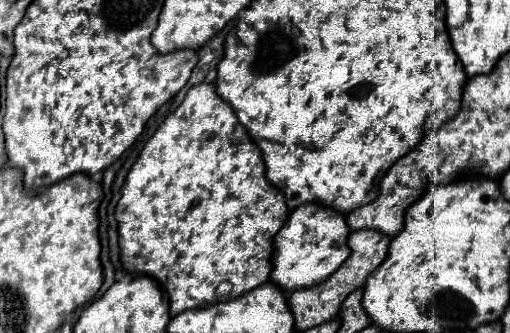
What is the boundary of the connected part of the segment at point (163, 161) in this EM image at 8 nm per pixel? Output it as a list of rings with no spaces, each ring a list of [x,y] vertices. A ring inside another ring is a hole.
[[[202,83],[202,85],[196,85],[188,91],[182,105],[172,115],[166,117],[166,121],[158,127],[158,131],[148,139],[148,143],[140,151],[136,163],[132,165],[132,169],[128,171],[128,175],[124,179],[122,197],[114,209],[114,217],[118,221],[118,247],[120,247],[120,263],[122,263],[124,271],[152,277],[168,295],[170,317],[176,317],[188,309],[202,309],[202,307],[208,307],[208,305],[218,303],[218,301],[228,301],[228,299],[240,297],[240,295],[264,285],[268,281],[268,273],[270,273],[272,239],[278,233],[278,229],[284,225],[284,221],[288,219],[288,211],[286,211],[286,201],[284,201],[284,195],[280,193],[280,189],[276,189],[274,185],[270,185],[266,181],[264,161],[260,157],[260,151],[252,143],[252,139],[248,137],[244,127],[238,123],[234,109],[228,103],[224,103],[220,97],[216,97],[214,83]],[[224,281],[230,283],[232,289],[228,295],[218,295],[216,287]]]

